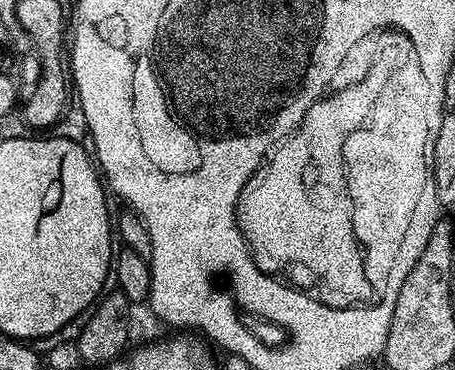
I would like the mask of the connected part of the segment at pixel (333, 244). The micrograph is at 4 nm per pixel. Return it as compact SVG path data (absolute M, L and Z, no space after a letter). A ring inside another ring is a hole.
M403 31L386 36L378 63L374 71L370 71L370 79L366 79L366 83L358 83L358 87L350 87L350 91L342 91L342 95L317 99L294 134L269 156L264 169L259 169L248 181L248 185L244 185L238 198L238 227L254 252L254 260L258 262L259 269L274 273L277 272L277 267L303 267L308 274L314 275L315 281L328 294L335 295L338 298L335 300L346 305L366 305L375 298L364 265L358 260L350 232L344 145L348 137L373 116L378 94L380 89L384 89L384 85L388 85L388 77L392 77L396 69L400 69L413 58L414 46Z

